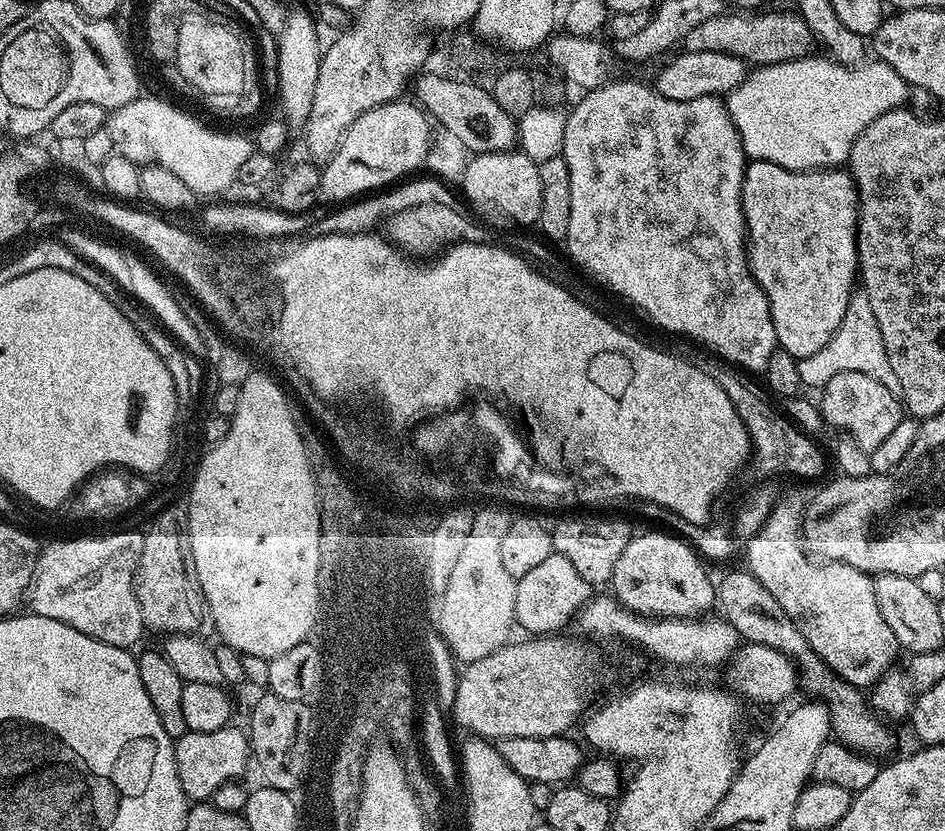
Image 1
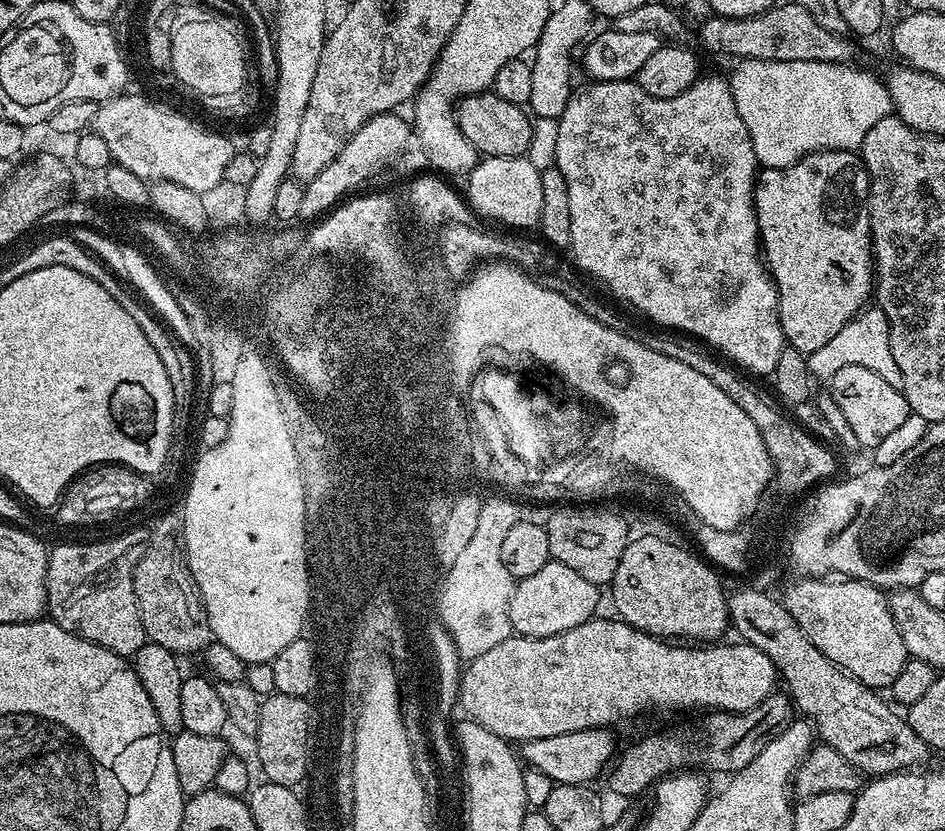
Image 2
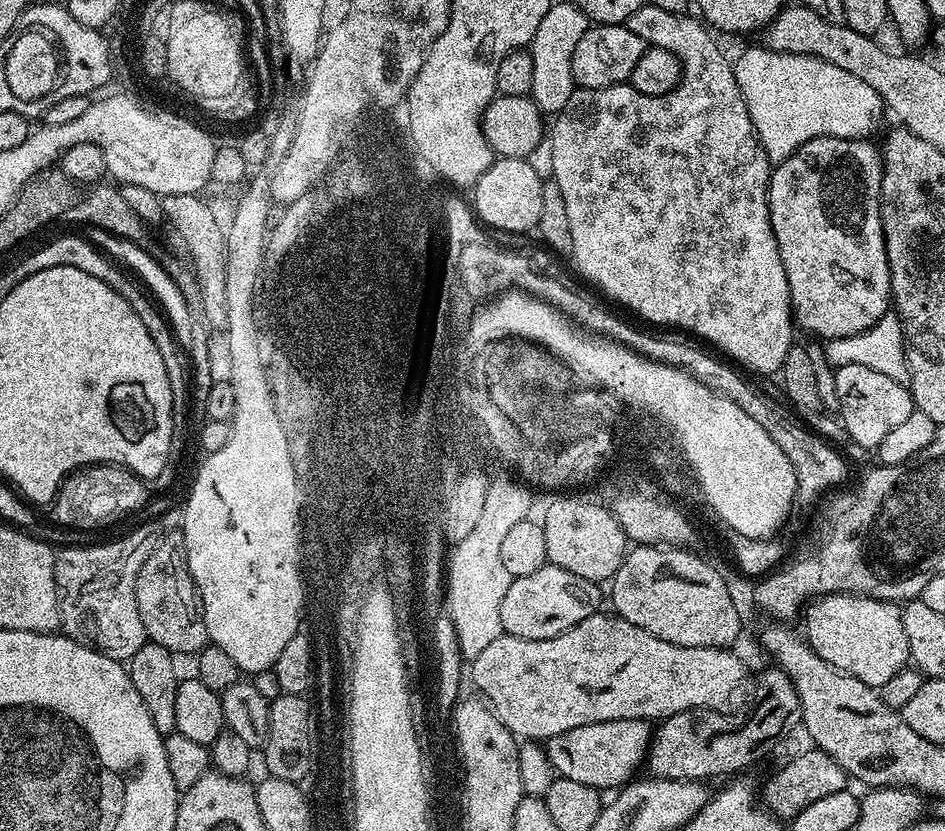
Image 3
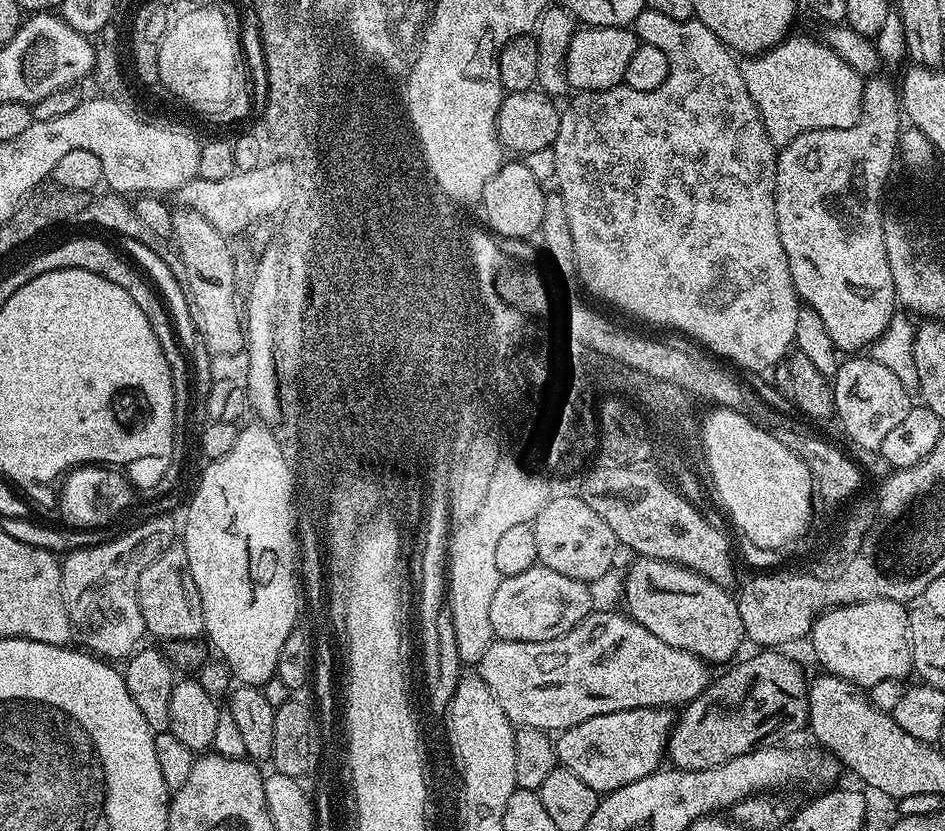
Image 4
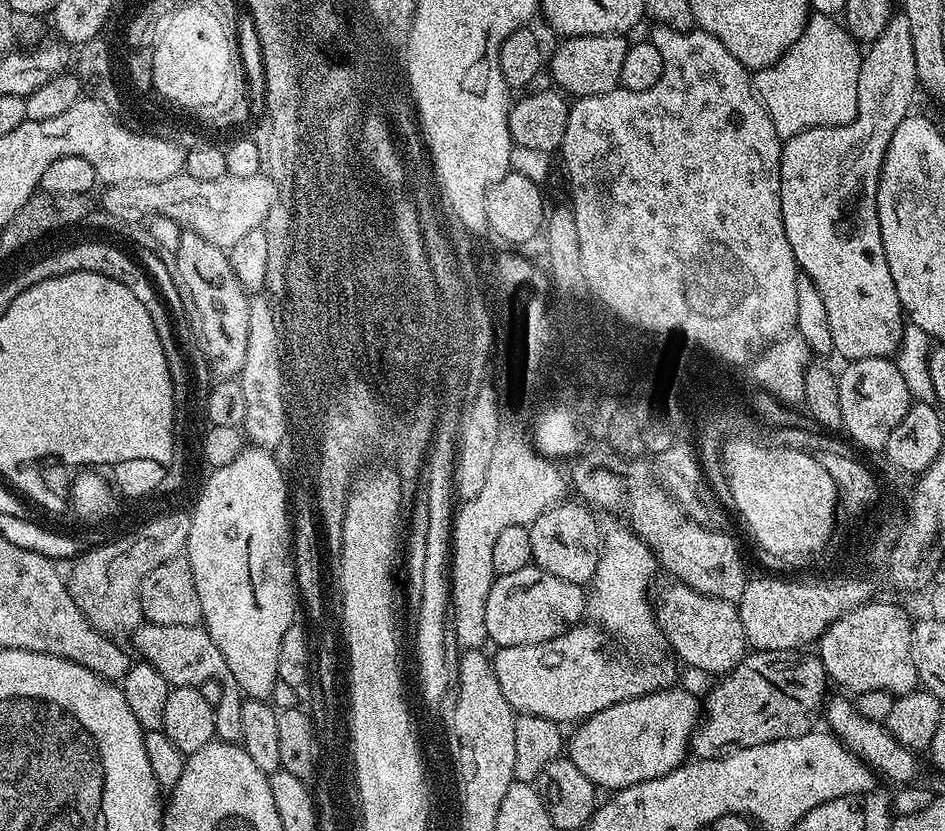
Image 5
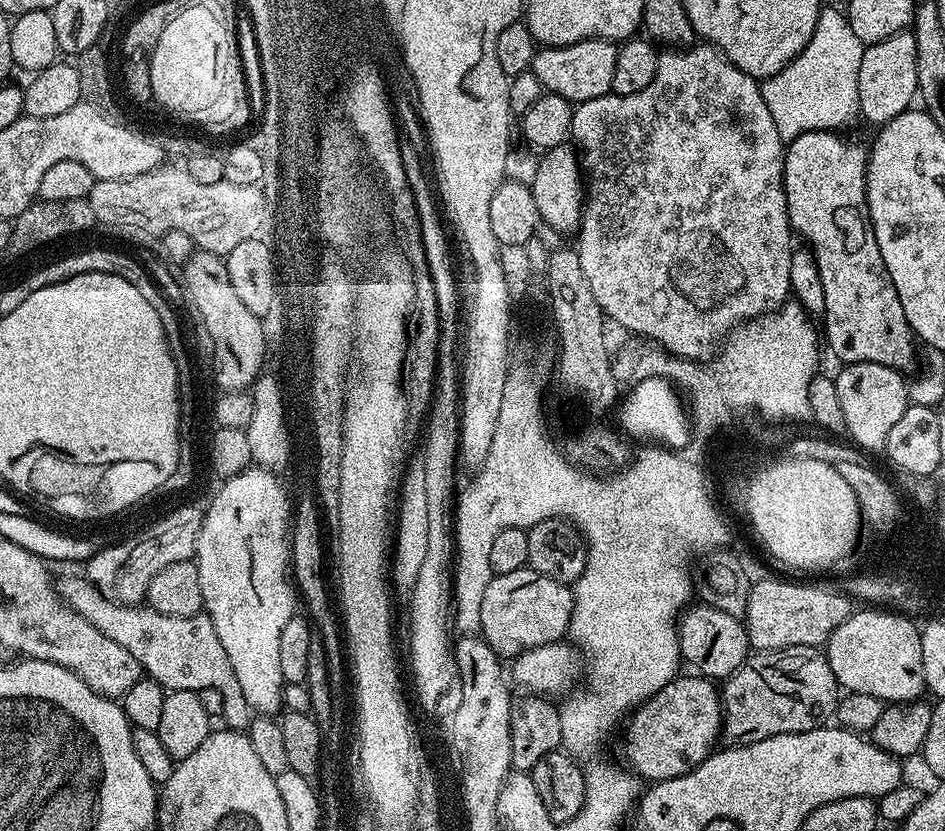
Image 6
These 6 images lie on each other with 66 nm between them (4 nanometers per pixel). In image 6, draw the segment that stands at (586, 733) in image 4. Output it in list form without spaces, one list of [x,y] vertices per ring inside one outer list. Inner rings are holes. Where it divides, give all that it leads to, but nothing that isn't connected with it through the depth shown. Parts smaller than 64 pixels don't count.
[[[699,674],[684,675],[677,675],[676,679],[662,686],[658,694],[644,701],[629,715],[623,725],[627,767],[641,781],[669,780],[694,770],[712,755],[721,739],[724,722],[721,689],[711,679]]]

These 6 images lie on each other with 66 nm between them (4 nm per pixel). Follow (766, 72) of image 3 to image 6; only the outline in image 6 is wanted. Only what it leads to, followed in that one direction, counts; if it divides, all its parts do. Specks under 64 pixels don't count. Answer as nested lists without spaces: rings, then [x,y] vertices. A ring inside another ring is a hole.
[[[821,7],[810,42],[778,74],[769,76],[760,84],[760,93],[778,126],[778,134],[785,142],[796,140],[807,132],[840,130],[843,124],[857,119],[860,110],[858,98],[858,66],[862,66],[865,44],[850,30],[850,22],[843,11]]]

